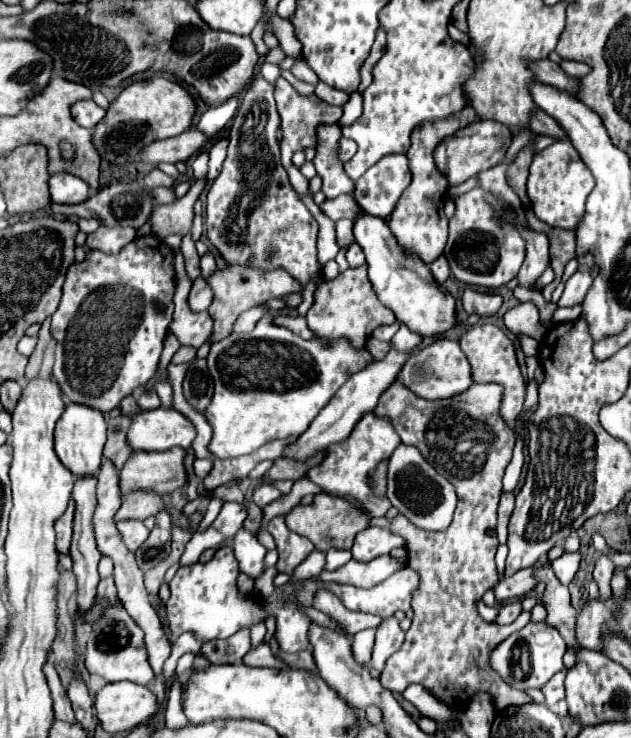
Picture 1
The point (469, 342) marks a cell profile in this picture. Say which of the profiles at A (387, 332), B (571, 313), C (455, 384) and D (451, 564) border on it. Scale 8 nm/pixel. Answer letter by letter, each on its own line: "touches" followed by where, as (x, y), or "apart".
A: apart
B: apart
C: touches (467, 360)
D: touches (500, 402)

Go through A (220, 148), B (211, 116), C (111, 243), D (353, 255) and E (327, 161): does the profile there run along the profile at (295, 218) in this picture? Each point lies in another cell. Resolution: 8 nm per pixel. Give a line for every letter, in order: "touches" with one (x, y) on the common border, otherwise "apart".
A: touches (224, 159)
B: touches (235, 113)
C: apart
D: apart
E: apart

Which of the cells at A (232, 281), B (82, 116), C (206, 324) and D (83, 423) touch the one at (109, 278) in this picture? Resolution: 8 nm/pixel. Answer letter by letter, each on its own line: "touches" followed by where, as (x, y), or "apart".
A: apart
B: apart
C: touches (174, 291)
D: touches (88, 406)

